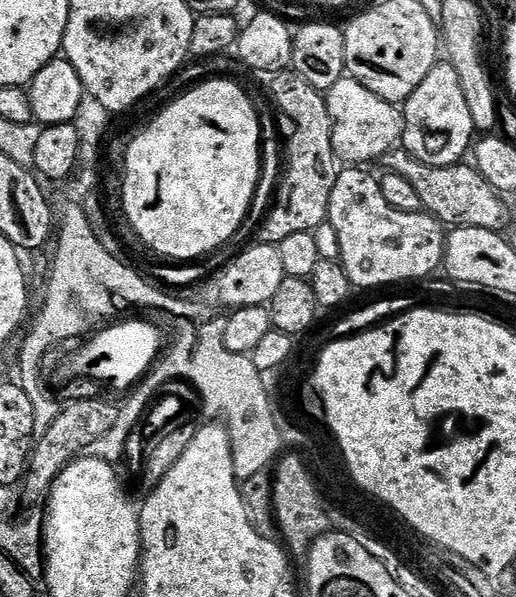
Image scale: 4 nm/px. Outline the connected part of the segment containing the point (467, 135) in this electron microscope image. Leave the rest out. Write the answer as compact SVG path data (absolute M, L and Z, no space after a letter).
M438 62L418 88L402 104L404 113L403 151L408 152L419 164L427 168L441 168L461 163L469 155L477 135L470 106L462 95L462 82L454 66Z

